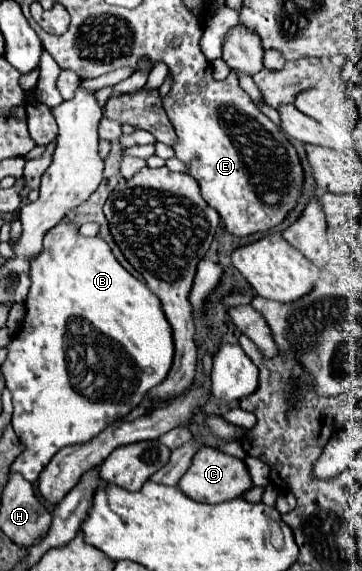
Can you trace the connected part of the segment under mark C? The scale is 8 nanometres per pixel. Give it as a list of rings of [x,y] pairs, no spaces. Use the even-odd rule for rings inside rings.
[[[204,445],[204,449],[198,449],[192,457],[192,465],[190,469],[182,475],[178,489],[188,495],[194,501],[202,501],[202,503],[222,503],[234,497],[240,497],[246,489],[252,487],[248,469],[244,465],[244,461],[216,449],[210,445]]]

